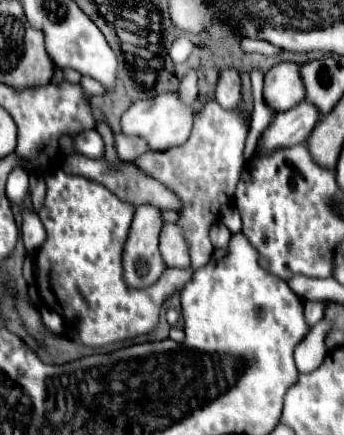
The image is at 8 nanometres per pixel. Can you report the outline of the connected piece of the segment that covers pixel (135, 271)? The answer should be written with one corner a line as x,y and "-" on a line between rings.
141,205
137,207
131,231
129,231
129,239
125,243
125,253
123,253
123,267
125,267
125,281
129,287
151,287
161,273
165,271
165,263
163,257
159,253
159,235
161,235
161,227
163,227
163,219
161,219
161,211
153,205

